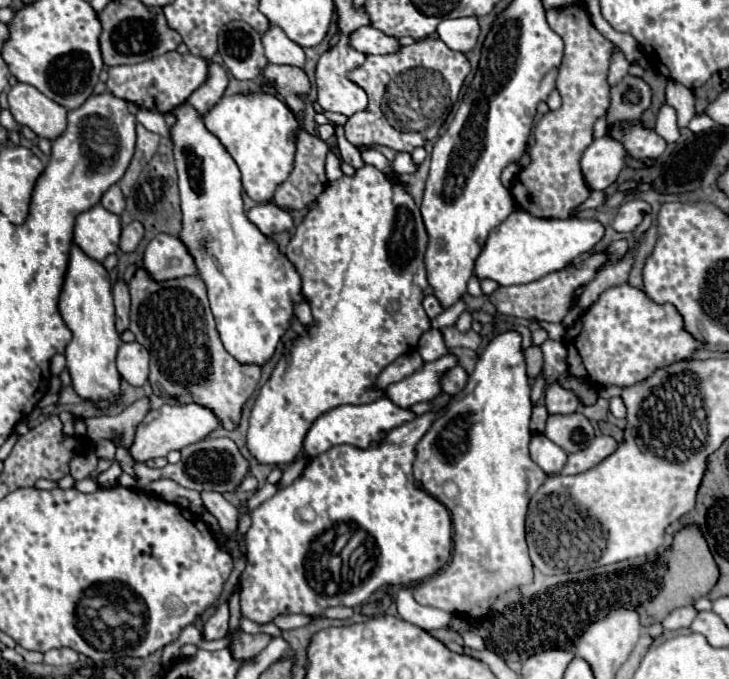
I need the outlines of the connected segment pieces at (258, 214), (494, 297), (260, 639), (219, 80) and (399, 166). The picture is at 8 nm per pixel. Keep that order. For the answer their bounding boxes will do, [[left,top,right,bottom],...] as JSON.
[[247,202,293,236],[489,254,607,322],[227,592,273,660],[187,60,227,114],[393,152,417,174]]

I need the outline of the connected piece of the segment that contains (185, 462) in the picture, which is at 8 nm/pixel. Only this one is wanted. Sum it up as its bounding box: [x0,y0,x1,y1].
[135,438,249,494]

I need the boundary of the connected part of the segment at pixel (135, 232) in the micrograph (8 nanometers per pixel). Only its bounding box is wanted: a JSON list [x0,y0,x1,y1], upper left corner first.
[119,220,143,252]

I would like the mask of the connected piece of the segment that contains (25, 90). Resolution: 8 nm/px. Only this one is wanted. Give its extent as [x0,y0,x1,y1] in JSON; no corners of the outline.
[7,84,67,140]

